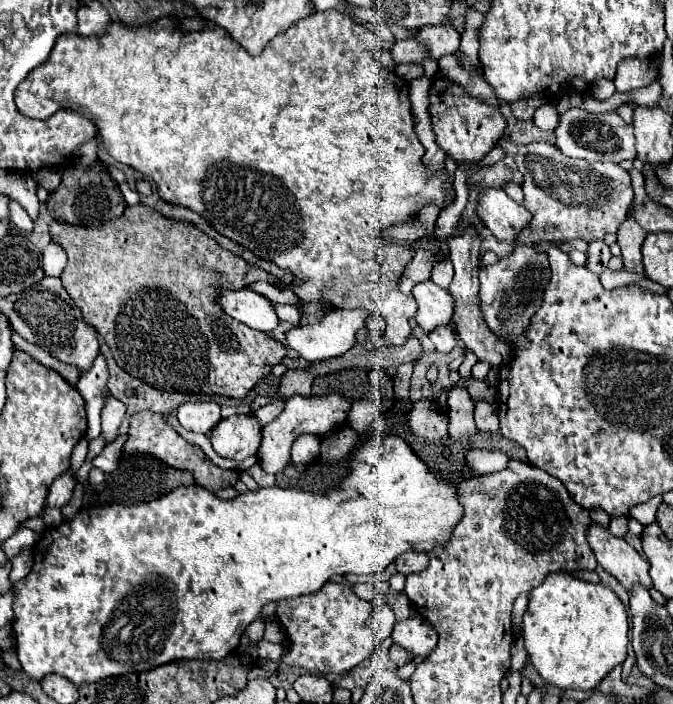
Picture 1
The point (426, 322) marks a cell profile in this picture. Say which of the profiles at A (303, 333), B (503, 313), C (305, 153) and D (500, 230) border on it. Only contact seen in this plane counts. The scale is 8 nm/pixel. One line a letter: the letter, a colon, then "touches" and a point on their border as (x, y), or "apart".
A: apart
B: apart
C: touches (416, 304)
D: apart

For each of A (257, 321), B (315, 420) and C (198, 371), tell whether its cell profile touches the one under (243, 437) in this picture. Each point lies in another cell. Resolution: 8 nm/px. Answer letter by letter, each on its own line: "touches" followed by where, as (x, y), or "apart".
A: apart
B: touches (259, 440)
C: apart

